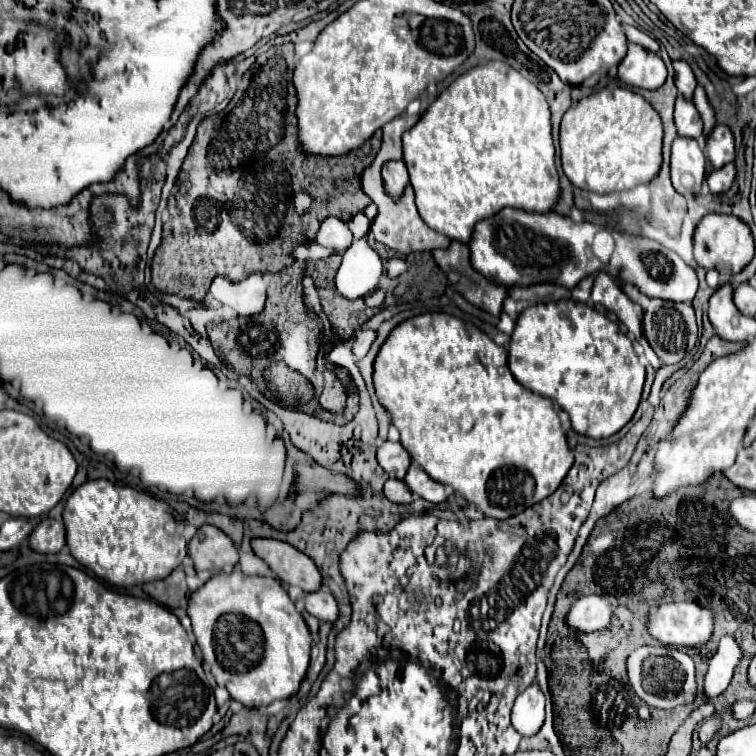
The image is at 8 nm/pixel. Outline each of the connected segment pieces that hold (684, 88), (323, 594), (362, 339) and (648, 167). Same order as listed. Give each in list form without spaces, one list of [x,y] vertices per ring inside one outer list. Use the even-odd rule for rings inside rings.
[[[676,61],[674,63],[674,83],[678,93],[684,99],[692,99],[694,97],[694,87],[696,87],[696,79],[694,73],[690,69],[690,65],[686,61]]]
[[[326,587],[316,593],[308,593],[304,597],[304,601],[306,601],[306,611],[310,615],[318,617],[320,621],[328,621],[328,623],[338,621],[340,611],[338,611],[336,599],[330,595],[330,591],[326,591]]]
[[[362,329],[362,331],[358,331],[354,335],[354,339],[352,339],[352,351],[354,351],[356,359],[362,359],[370,351],[374,339],[376,339],[376,331],[372,331],[372,329]]]
[[[604,87],[598,93],[576,101],[560,123],[560,159],[566,177],[578,187],[592,193],[614,193],[634,189],[638,183],[650,181],[662,163],[662,121],[652,105],[624,87]]]

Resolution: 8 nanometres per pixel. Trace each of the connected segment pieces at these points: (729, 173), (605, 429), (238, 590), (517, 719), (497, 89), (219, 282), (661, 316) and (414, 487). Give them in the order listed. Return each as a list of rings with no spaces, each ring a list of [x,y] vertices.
[[[730,163],[730,165],[722,167],[722,169],[714,169],[714,171],[708,175],[706,183],[708,183],[708,189],[710,189],[712,193],[724,193],[724,191],[730,189],[734,177],[736,177],[736,169],[734,169],[734,163]]]
[[[578,301],[538,303],[522,311],[510,337],[508,367],[520,385],[554,399],[570,415],[572,429],[592,439],[610,437],[632,419],[644,385],[644,365],[638,361],[632,341],[606,315]]]
[[[234,569],[230,575],[216,573],[208,583],[192,593],[188,603],[188,617],[192,619],[192,629],[196,643],[202,649],[204,661],[210,663],[210,673],[218,685],[228,689],[232,699],[246,707],[266,707],[272,701],[292,697],[300,689],[300,683],[310,665],[312,637],[304,617],[278,579],[250,577],[240,569]]]
[[[532,683],[516,697],[516,703],[512,709],[512,725],[522,737],[534,735],[542,727],[544,701],[546,699],[544,699],[544,693],[538,683]]]
[[[486,61],[456,77],[422,113],[420,121],[402,135],[402,161],[416,193],[416,207],[426,225],[450,239],[468,243],[474,225],[502,207],[536,213],[550,211],[560,189],[550,129],[546,97],[508,63]]]
[[[248,275],[242,281],[230,281],[216,277],[210,287],[210,295],[222,305],[232,307],[238,315],[258,315],[264,309],[268,281],[262,275]]]
[[[620,283],[620,287],[622,287],[622,291],[626,291],[626,295],[630,299],[634,299],[634,303],[638,303],[644,309],[642,329],[644,329],[648,343],[660,357],[660,361],[664,365],[674,365],[674,363],[682,361],[686,357],[686,353],[692,351],[692,347],[696,345],[696,339],[698,339],[698,327],[696,327],[692,303],[672,303],[672,301],[664,301],[664,299],[654,299],[654,297],[642,295],[642,291],[638,291],[638,287],[634,287],[632,283]]]
[[[412,461],[410,469],[408,469],[408,475],[406,475],[406,483],[410,487],[410,491],[434,505],[440,505],[446,501],[446,491],[444,491],[444,485],[430,479],[426,475],[426,471],[422,471],[422,467],[418,463]]]

